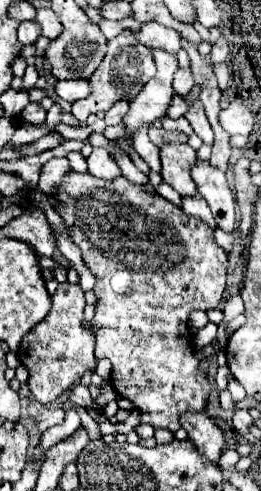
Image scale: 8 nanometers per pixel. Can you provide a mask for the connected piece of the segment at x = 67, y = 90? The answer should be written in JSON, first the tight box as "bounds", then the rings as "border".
{"bounds":[54,80,90,104],"border":[[[64,80],[64,82],[56,82],[54,90],[56,90],[58,98],[72,104],[72,102],[88,96],[90,84],[88,84],[88,80]]]}

